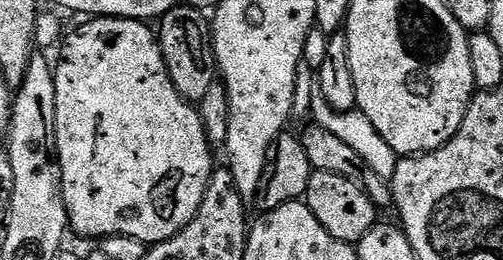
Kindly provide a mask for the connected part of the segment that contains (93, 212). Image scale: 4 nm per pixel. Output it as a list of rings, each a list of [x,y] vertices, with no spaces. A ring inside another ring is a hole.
[[[99,16],[86,19],[73,33],[64,37],[60,45],[61,61],[56,61],[53,77],[55,78],[55,134],[57,135],[57,153],[61,167],[61,185],[63,186],[63,202],[69,215],[69,227],[81,236],[90,236],[94,242],[106,236],[126,236],[139,238],[139,242],[161,244],[179,234],[195,218],[199,206],[203,202],[203,194],[213,177],[214,149],[209,147],[207,134],[203,130],[200,111],[185,100],[179,90],[171,82],[167,74],[167,66],[163,62],[161,41],[158,33],[153,32],[144,20],[128,20],[118,16]]]

